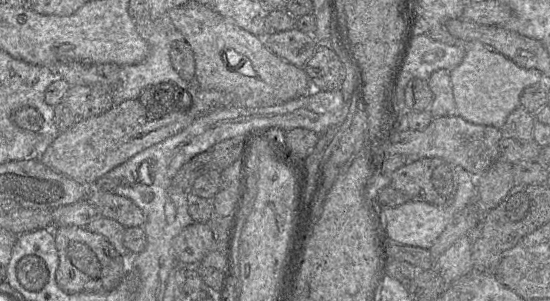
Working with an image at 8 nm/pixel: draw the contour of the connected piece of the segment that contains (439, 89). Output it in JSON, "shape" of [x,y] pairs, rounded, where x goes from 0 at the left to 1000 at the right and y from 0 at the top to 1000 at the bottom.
{"shape":[[[798,229],[787,239],[778,262],[778,279],[787,309],[787,336],[778,362],[785,385],[831,382],[831,352],[820,282],[820,236],[815,229]]]}

